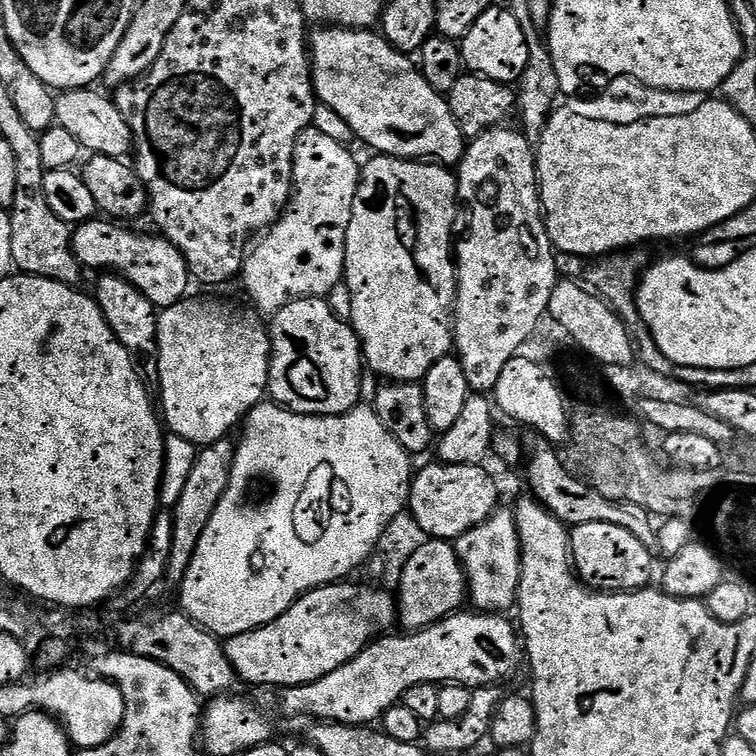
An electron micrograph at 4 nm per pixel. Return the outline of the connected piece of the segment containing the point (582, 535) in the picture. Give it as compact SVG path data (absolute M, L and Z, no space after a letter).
M586 522L577 524L571 529L572 558L576 575L584 581L587 587L602 592L634 592L641 588L649 587L652 576L652 560L654 553L646 550L630 530L622 526L610 526L610 522Z

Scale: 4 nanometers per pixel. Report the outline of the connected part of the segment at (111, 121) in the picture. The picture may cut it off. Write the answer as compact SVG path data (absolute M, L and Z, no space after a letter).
M95 87L65 88L56 96L56 124L73 138L78 138L81 149L93 156L124 160L134 152L134 137L128 118L118 110L115 99L95 92Z

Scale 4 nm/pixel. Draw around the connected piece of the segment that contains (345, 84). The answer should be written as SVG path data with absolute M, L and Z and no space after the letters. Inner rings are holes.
M339 26L317 27L310 36L310 59L312 62L312 84L316 87L317 101L319 101L323 107L338 113L342 118L342 122L346 122L346 126L350 126L353 137L355 137L357 141L361 140L362 143L369 144L369 146L373 148L371 150L373 153L382 156L396 156L400 160L435 162L445 166L459 165L460 159L464 156L466 138L462 134L462 130L450 110L447 99L445 99L441 93L436 92L434 86L430 86L430 82L426 82L426 78L421 74L419 67L414 63L413 57L398 51L389 40L384 39L379 31L366 28L342 28Z

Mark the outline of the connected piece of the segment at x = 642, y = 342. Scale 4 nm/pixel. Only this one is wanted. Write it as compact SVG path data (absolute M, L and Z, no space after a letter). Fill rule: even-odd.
M634 248L622 253L615 253L606 259L597 261L594 266L588 266L584 270L585 261L578 256L568 255L565 252L559 252L555 258L556 271L562 276L575 276L580 278L584 272L583 281L594 291L601 299L607 301L614 310L614 314L626 326L630 334L633 346L636 347L636 354L639 363L650 370L658 370L658 374L669 374L673 371L674 365L665 358L662 350L654 342L646 322L640 316L640 311L636 306L635 291L639 287L639 281L642 273L647 269L650 259L643 253L644 250Z

